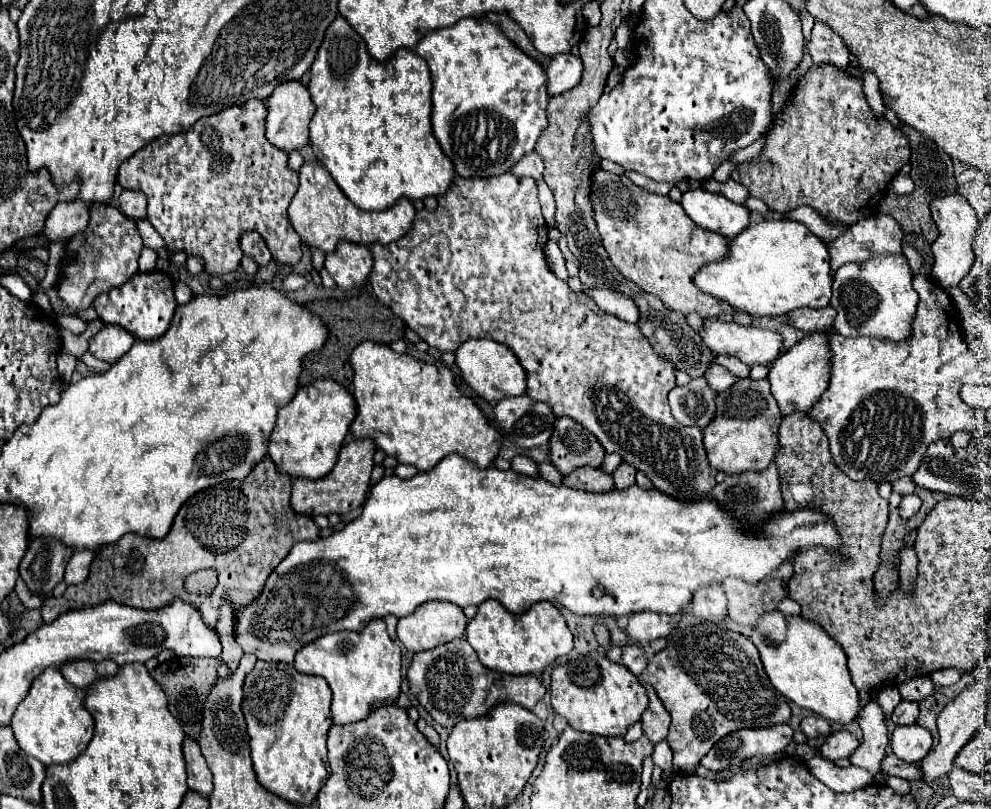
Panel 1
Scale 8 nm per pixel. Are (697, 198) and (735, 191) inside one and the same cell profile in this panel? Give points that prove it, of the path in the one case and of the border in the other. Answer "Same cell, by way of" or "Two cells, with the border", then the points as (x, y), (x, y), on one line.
Two cells, with the border (702, 187), (714, 193), (721, 193), (734, 203), (744, 204)

